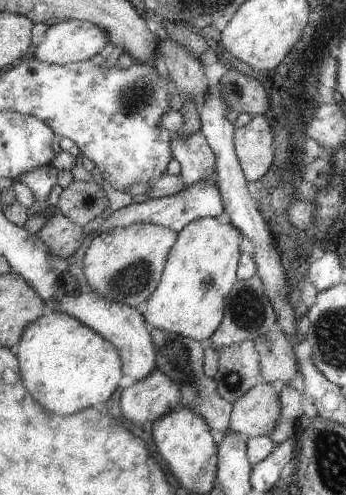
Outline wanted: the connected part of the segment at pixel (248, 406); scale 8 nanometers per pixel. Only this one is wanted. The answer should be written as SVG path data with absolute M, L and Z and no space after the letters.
M260 382L233 405L231 430L247 439L270 437L283 416L282 402L272 383Z

